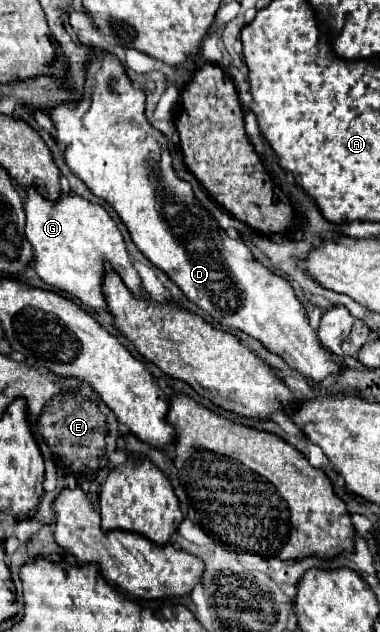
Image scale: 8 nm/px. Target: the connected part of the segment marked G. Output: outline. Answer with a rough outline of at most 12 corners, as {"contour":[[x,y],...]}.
{"contour":[[27,192],[33,268],[53,292],[109,312],[105,262],[143,282],[103,206]]}

